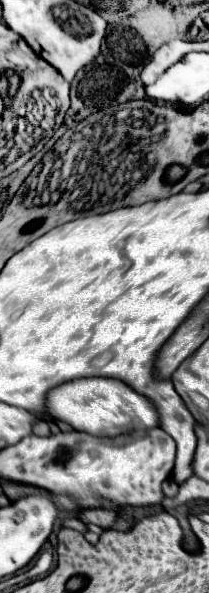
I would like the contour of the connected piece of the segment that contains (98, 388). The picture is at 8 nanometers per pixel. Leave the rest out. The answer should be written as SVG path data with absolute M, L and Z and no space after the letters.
M78 378L64 382L48 392L46 408L54 420L64 420L74 430L84 430L94 436L118 436L128 430L148 430L160 426L154 404L116 378Z

